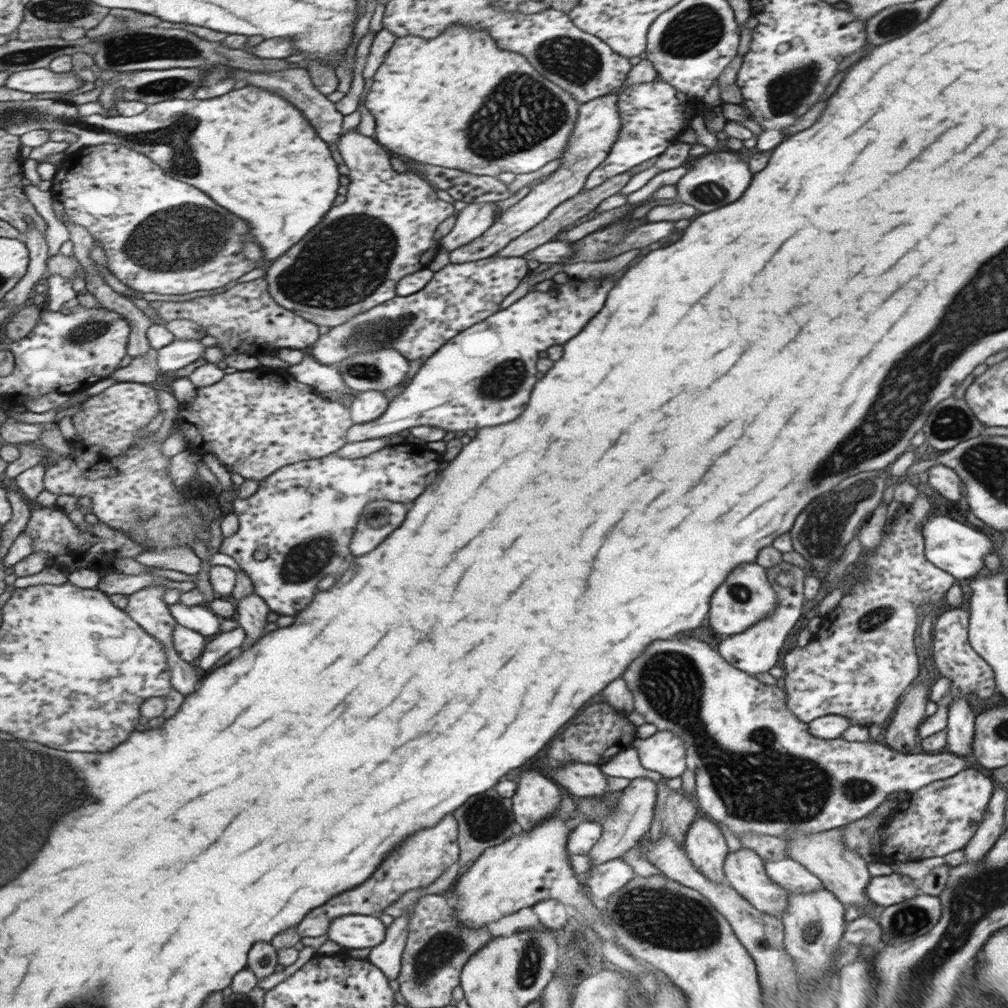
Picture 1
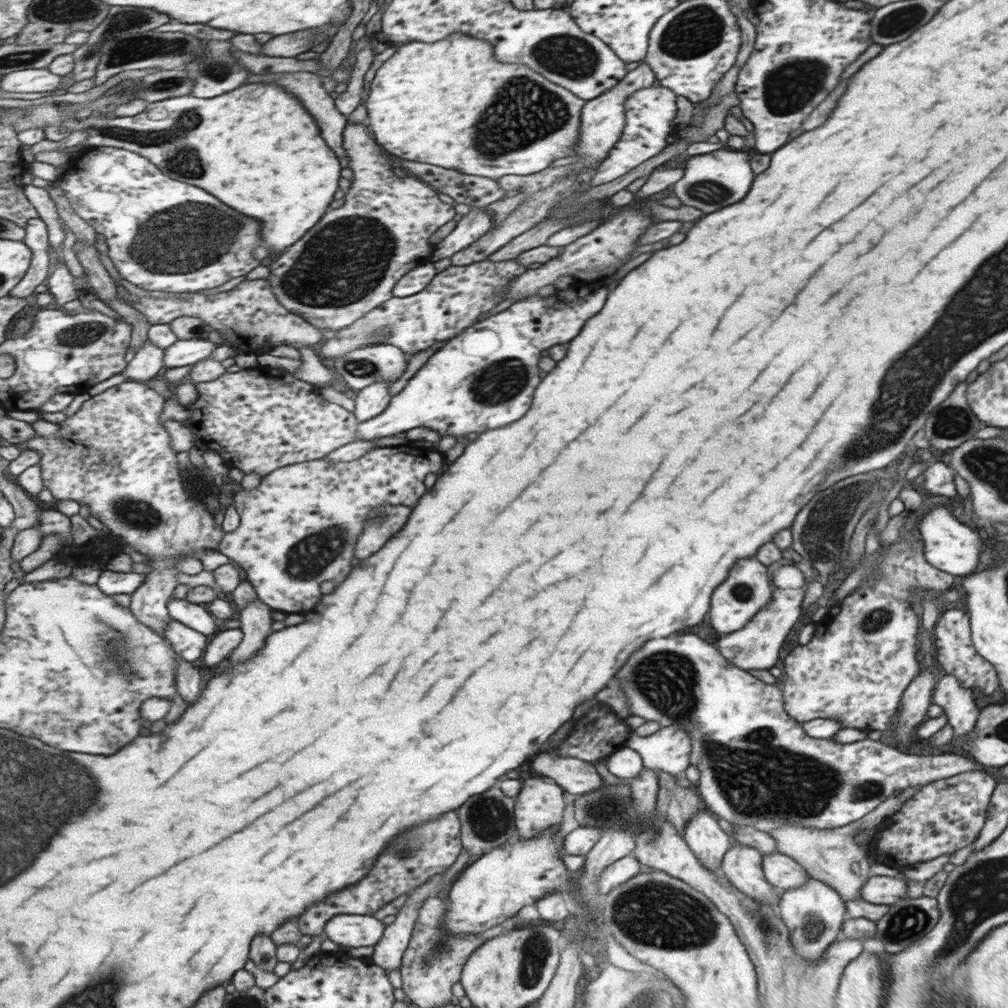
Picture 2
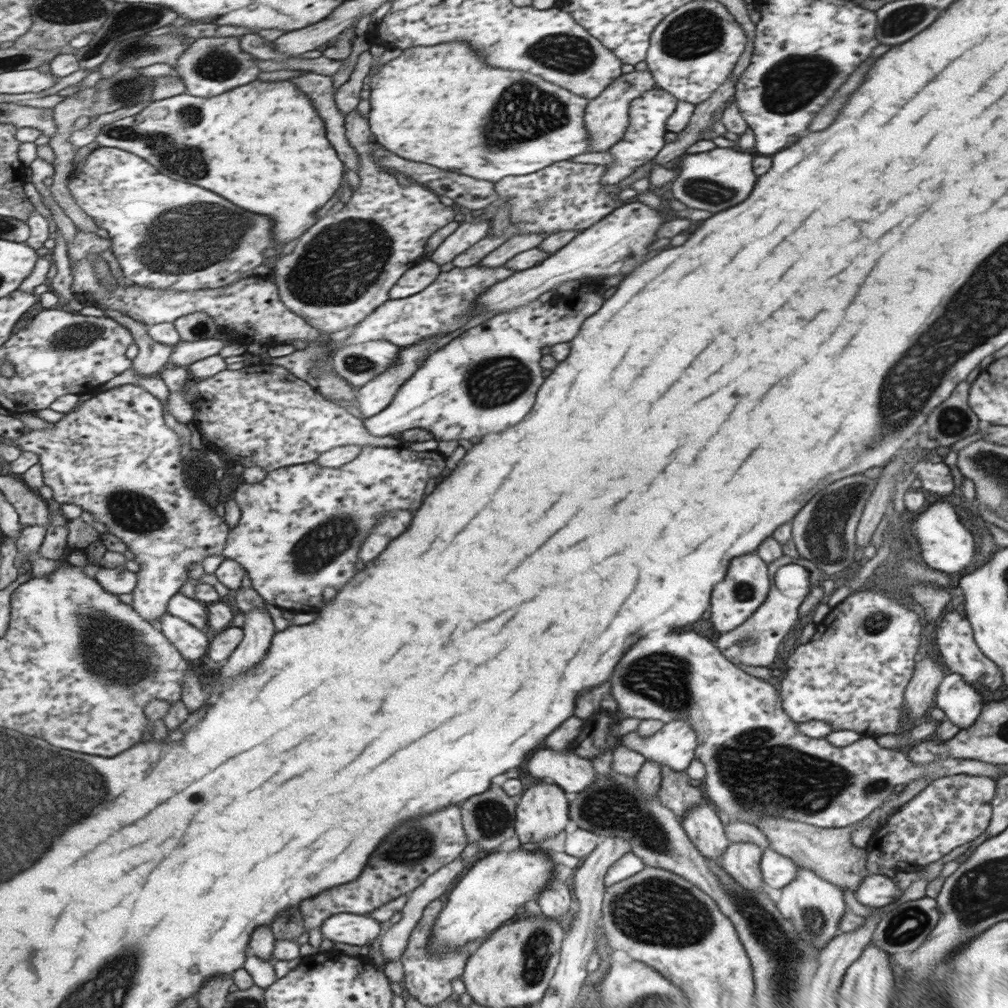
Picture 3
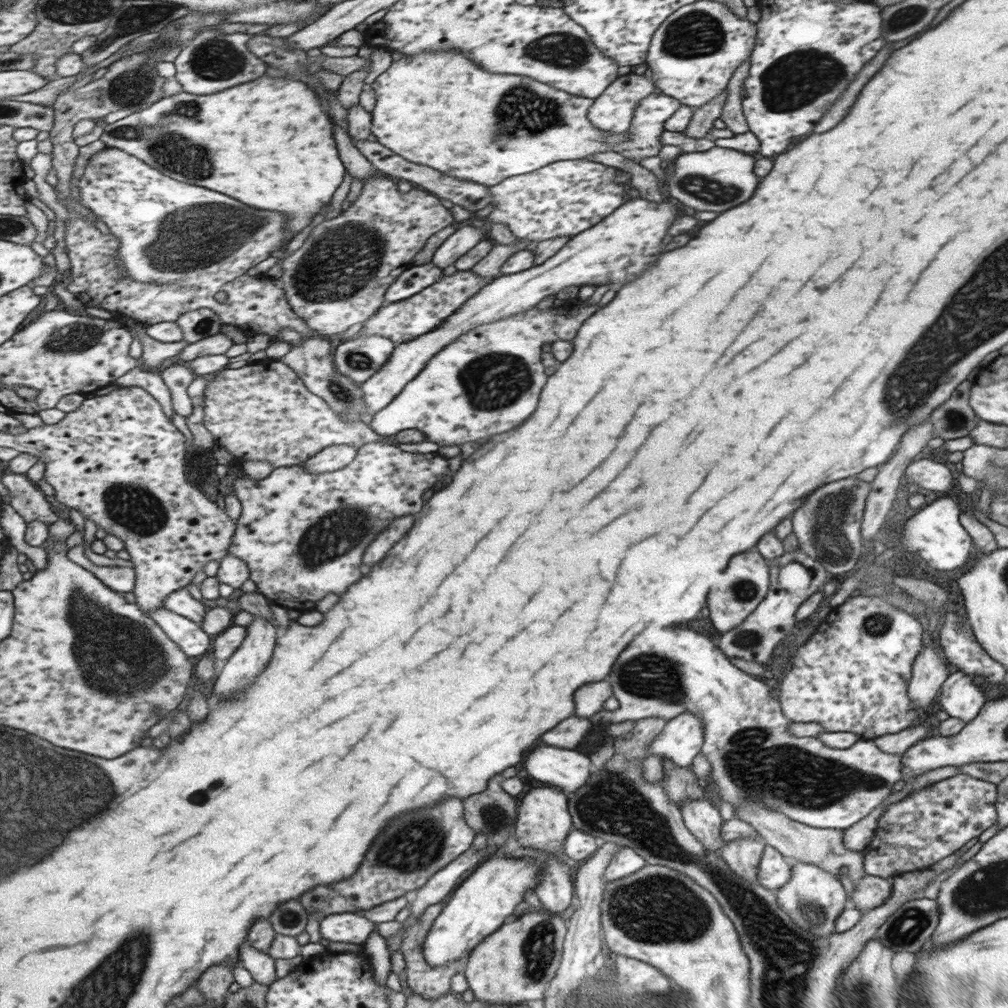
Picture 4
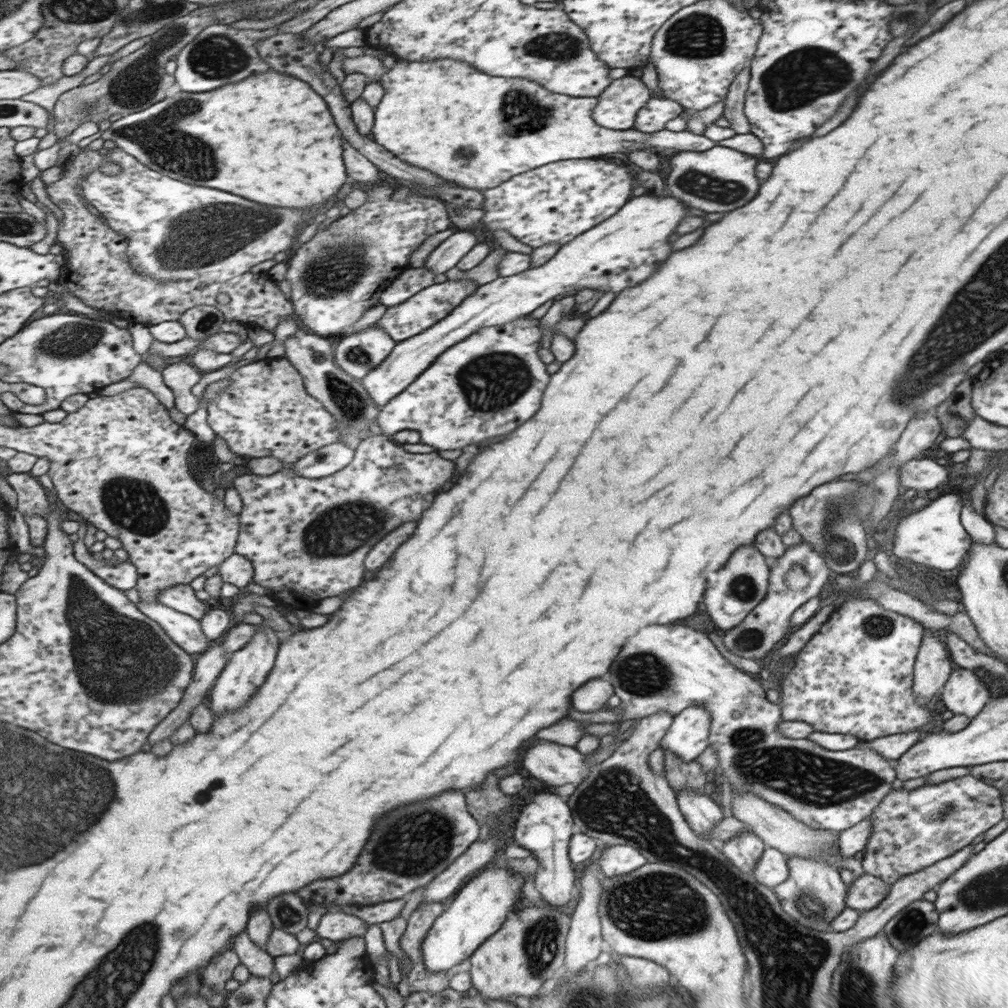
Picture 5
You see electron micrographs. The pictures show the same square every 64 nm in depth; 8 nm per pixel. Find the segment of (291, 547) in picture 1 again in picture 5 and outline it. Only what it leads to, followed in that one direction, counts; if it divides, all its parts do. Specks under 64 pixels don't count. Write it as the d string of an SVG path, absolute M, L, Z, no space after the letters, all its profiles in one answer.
M369 435L367 438L357 441L353 445L354 453L351 462L345 466L344 470L337 472L331 476L319 479L305 478L297 475L291 466L285 466L283 470L273 474L272 476L257 476L257 474L244 475L235 480L234 486L240 492L242 499L245 502L244 510L239 514L241 521L240 538L236 546L236 552L250 558L256 568L255 582L261 586L271 589L269 595L275 597L276 592L289 590L295 596L305 596L307 594L307 602L319 602L323 598L331 596L342 596L345 591L356 588L361 582L364 570L364 558L366 554L372 550L373 545L383 538L388 536L393 529L397 528L401 522L409 522L421 516L423 512L423 496L441 490L451 474L453 474L453 461L443 460L436 451L429 453L409 453L401 449L400 444L396 444L387 435Z

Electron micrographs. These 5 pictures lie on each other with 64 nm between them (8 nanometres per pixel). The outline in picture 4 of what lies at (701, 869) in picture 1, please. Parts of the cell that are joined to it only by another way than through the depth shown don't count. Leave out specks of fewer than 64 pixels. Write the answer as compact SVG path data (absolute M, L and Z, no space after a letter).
M689 799L680 804L679 810L693 838L699 840L705 850L719 854L727 842L721 841L721 816L713 804L707 800Z

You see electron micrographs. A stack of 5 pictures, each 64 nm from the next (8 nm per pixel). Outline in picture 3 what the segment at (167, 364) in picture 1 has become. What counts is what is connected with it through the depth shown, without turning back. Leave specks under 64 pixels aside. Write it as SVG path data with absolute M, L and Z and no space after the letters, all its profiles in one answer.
M223 336L219 338L209 338L209 340L186 342L182 341L179 345L175 346L175 351L169 362L175 367L189 367L203 358L210 358L216 356L231 342Z

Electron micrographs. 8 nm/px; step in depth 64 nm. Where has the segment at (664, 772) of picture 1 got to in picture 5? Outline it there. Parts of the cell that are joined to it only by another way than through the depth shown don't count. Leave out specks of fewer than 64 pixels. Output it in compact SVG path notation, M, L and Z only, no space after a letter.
M699 705L681 709L664 734L657 749L671 751L682 761L693 761L709 745L712 718L705 707Z

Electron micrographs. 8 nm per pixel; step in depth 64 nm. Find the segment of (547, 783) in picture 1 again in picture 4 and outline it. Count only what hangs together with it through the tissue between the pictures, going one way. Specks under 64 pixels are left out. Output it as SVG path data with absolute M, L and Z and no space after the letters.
M532 788L519 796L520 804L516 807L517 816L515 820L515 840L519 847L531 848L551 855L560 856L561 843L565 842L572 818L567 812L567 800L563 793L553 788Z

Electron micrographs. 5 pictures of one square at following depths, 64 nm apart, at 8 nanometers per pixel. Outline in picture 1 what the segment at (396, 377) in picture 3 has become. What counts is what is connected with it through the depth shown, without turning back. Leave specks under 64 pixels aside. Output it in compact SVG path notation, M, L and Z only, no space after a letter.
M380 390L359 392L348 408L351 412L352 424L375 421L385 412L388 402Z

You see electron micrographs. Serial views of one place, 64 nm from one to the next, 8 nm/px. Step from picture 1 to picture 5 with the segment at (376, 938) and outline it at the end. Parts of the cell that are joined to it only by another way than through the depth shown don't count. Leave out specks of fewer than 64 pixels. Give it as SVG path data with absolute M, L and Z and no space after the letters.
M328 911L316 928L319 938L327 938L335 943L343 942L349 937L361 937L367 924L355 915L341 911Z

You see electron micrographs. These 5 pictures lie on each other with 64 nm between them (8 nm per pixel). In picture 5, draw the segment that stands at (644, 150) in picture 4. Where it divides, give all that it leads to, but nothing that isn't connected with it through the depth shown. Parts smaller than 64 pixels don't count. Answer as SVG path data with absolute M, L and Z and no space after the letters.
M653 95L639 110L632 129L637 129L641 134L655 134L663 130L665 122L675 118L682 109L682 106L673 102L673 99Z

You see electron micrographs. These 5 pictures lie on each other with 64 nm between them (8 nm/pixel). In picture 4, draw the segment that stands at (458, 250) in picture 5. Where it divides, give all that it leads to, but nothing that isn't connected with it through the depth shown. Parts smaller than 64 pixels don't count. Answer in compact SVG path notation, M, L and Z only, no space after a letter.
M462 223L433 253L430 262L441 270L452 265L455 259L474 247L483 238L483 230L468 223Z

